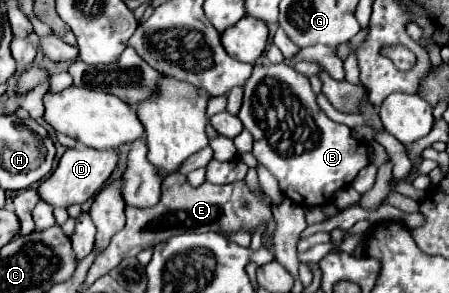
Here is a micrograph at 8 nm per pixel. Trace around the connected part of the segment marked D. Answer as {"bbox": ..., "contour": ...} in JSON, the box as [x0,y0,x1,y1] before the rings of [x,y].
{"bbox":[38,147,120,207],"contour":[[[90,147],[66,149],[66,153],[60,157],[54,173],[48,179],[44,179],[42,185],[38,187],[38,193],[44,201],[48,201],[54,207],[68,207],[72,203],[82,205],[84,201],[88,201],[90,197],[94,197],[100,191],[100,187],[106,183],[106,179],[116,169],[118,159],[120,159],[120,149],[106,149],[106,151],[98,151],[98,149],[90,149]]]}

